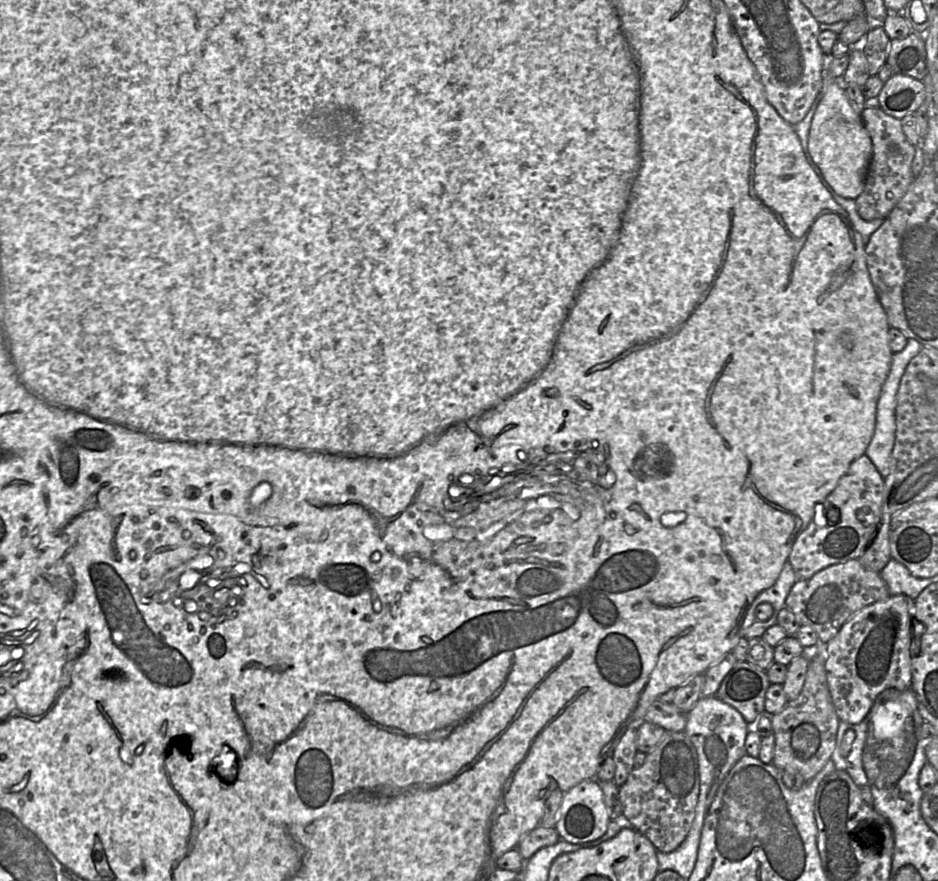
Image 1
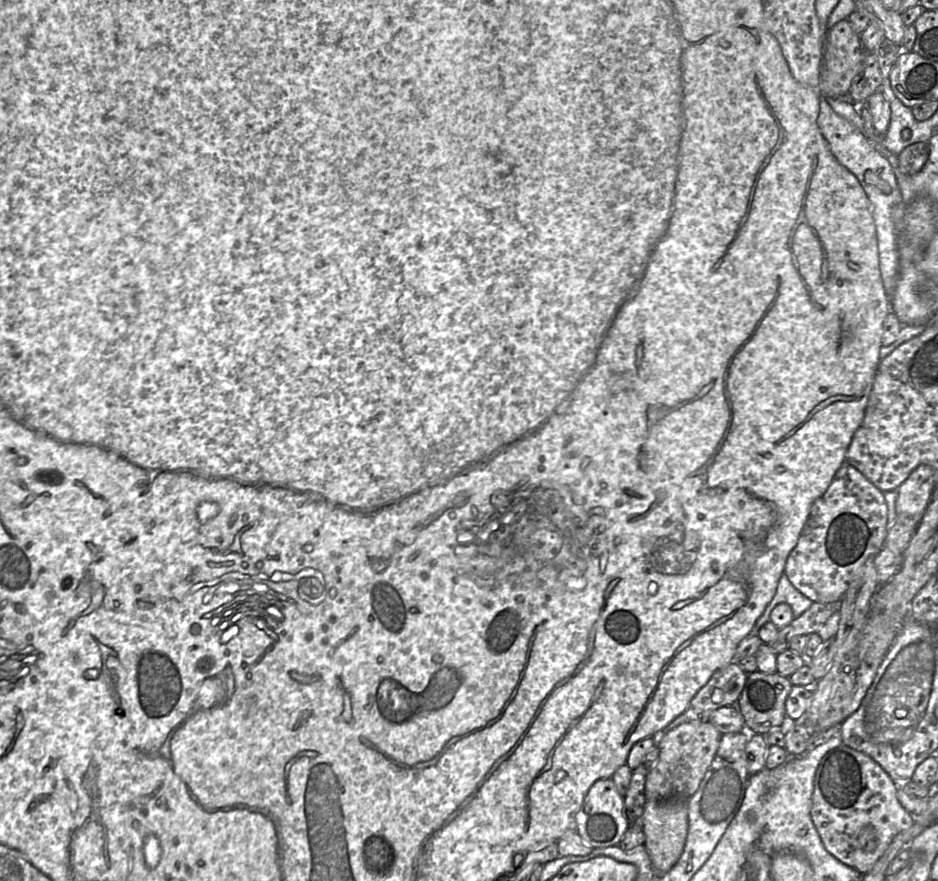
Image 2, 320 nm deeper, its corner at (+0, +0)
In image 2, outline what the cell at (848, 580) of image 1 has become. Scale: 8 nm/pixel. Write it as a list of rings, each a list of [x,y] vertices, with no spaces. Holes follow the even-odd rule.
[[[841,601],[832,603],[813,602],[801,616],[778,631],[778,638],[774,643],[767,645],[778,655],[789,649],[789,643],[795,636],[817,633],[825,622],[840,609]]]

